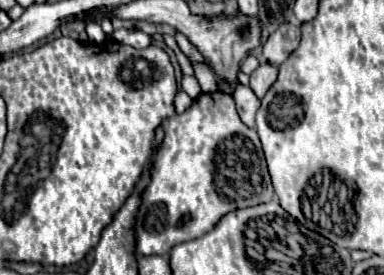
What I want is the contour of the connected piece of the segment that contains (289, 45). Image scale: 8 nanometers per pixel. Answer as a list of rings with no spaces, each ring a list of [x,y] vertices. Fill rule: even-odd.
[[[285,23],[281,27],[277,27],[277,31],[273,31],[267,41],[263,43],[263,57],[267,63],[271,63],[273,67],[279,67],[295,49],[299,43],[301,31],[299,27]]]

